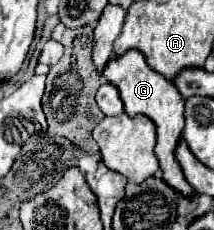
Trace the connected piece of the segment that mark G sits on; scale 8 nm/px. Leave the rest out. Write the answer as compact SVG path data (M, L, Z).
M128 51L124 57L120 59L112 59L104 73L102 73L112 85L118 87L120 97L124 101L124 111L134 117L134 115L146 115L154 121L156 125L156 133L158 133L158 141L156 141L156 157L160 161L160 169L162 169L162 179L178 193L182 193L184 197L192 199L196 195L196 191L192 189L192 185L184 179L182 167L174 157L174 149L180 141L180 133L184 129L184 97L178 93L178 89L174 87L172 81L168 81L166 77L162 77L160 73L156 73L154 69L150 69L144 61L144 57L140 57L140 51Z

